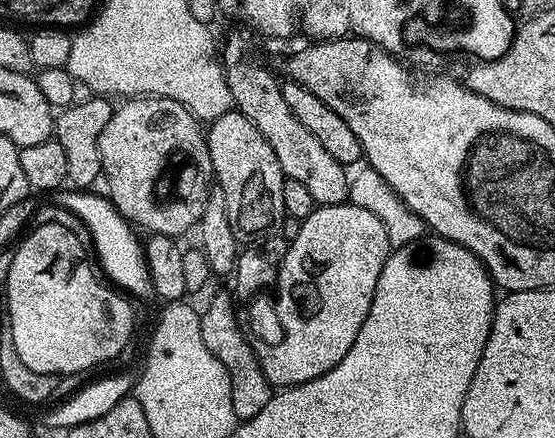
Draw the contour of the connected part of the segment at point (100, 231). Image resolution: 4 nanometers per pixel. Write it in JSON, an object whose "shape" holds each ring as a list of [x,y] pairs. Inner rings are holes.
{"shape":[[[66,188],[57,191],[54,198],[58,205],[74,214],[85,224],[105,270],[103,273],[125,293],[151,299],[154,296],[153,281],[150,280],[143,243],[141,239],[138,240],[137,231],[131,226],[131,223],[121,217],[116,207],[105,195],[98,196],[92,193],[96,192]]]}

